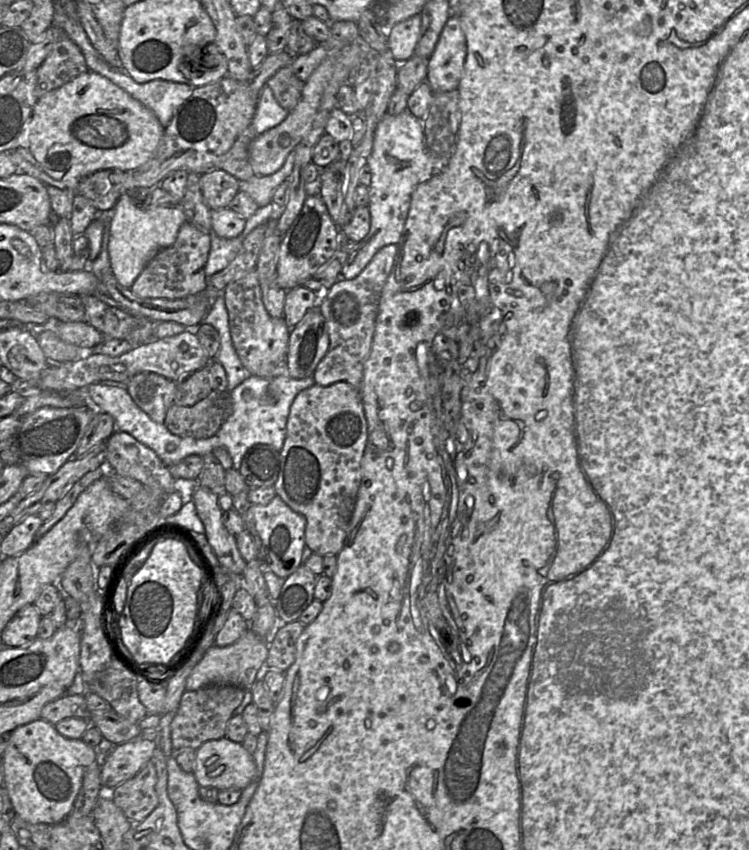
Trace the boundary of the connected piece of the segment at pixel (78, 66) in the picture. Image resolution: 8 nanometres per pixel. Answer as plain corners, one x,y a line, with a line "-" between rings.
64,33
37,68
37,98
89,71
80,48

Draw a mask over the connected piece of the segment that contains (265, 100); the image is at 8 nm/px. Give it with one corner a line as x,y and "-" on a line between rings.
265,85
261,91
252,127
256,135
260,135
279,125
287,117
289,111
276,101
270,87

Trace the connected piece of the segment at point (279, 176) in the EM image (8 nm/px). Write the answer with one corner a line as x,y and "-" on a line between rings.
295,150
291,151
282,167
268,176
256,176
240,182
240,190
246,192
256,202
258,207
271,203
275,189
290,176
294,162

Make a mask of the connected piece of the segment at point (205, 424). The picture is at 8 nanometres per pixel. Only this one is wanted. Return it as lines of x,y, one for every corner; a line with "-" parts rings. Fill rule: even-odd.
211,391
193,406
173,404
166,413
164,425
174,435
195,439
210,438
229,416
231,396
226,391

